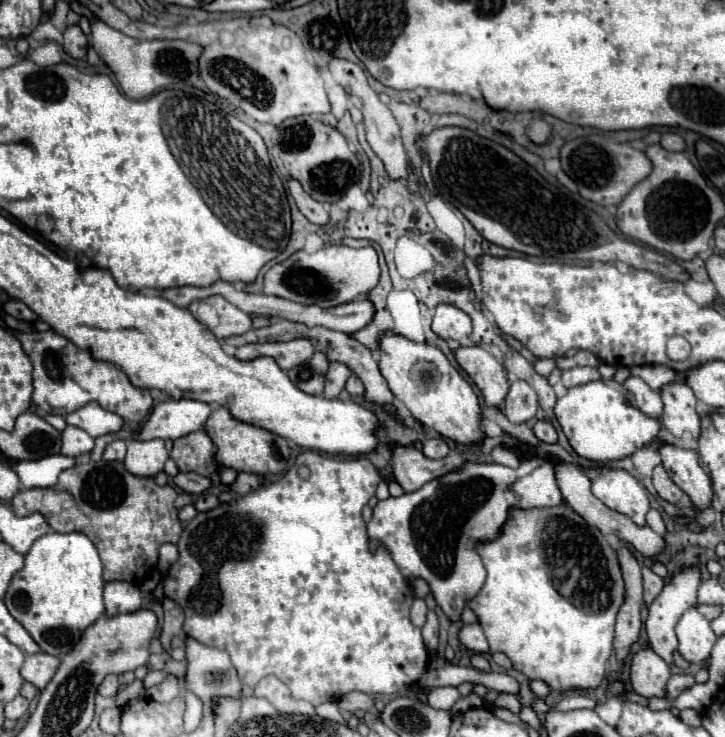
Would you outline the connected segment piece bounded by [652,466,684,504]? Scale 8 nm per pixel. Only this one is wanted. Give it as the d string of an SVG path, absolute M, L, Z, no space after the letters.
M656 466L654 474L652 474L652 482L656 492L660 494L660 498L664 498L670 504L676 504L682 498L682 490L672 482L672 478L668 476L668 472L664 470L664 466Z

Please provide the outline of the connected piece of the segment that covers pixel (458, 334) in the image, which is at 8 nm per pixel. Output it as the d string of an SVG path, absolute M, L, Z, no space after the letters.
M440 304L436 308L434 320L432 320L432 330L434 330L434 334L438 334L444 340L448 340L448 338L460 340L464 336L470 336L472 320L468 314L464 314L456 306Z

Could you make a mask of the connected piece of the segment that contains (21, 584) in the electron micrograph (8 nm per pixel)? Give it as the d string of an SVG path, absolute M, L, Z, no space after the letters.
M50 532L32 544L26 566L12 578L4 602L44 652L64 656L78 644L84 628L104 614L102 590L102 560L90 538L80 532Z

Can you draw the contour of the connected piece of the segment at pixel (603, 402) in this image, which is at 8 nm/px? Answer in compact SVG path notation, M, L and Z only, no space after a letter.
M604 380L574 386L566 392L566 396L558 398L554 414L578 456L594 462L620 460L630 456L636 448L658 438L660 422L644 416L636 406L626 406L622 400L626 400L626 392Z

